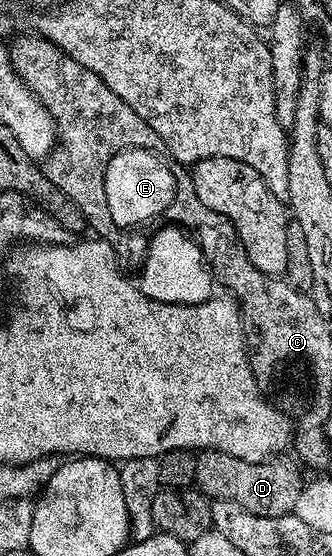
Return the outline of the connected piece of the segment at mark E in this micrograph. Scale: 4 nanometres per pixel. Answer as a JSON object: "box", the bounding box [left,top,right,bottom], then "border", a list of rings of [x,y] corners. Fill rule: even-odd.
{"box":[104,148,175,228],"border":[[[126,148],[118,154],[112,156],[107,164],[105,172],[104,190],[106,194],[106,204],[110,210],[111,219],[120,228],[136,228],[140,223],[146,222],[156,216],[161,217],[169,208],[175,194],[174,170],[170,170],[167,164],[156,152],[146,151],[144,148]]]}

